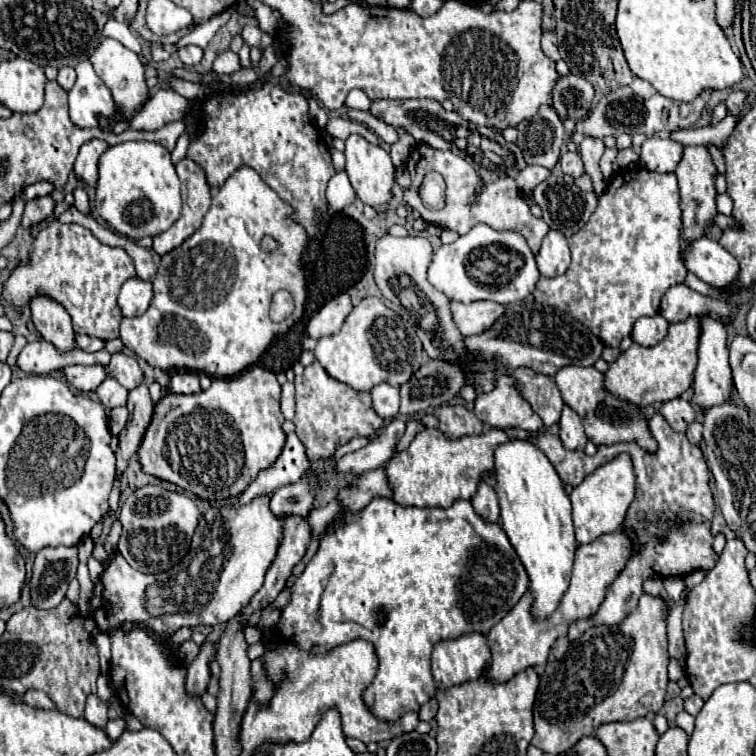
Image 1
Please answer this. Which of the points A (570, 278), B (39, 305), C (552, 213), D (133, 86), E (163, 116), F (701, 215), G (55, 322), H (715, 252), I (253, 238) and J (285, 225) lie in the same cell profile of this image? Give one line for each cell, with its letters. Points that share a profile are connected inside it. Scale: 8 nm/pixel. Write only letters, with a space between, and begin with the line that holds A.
A
B G
C
D
E
F
H
I J

